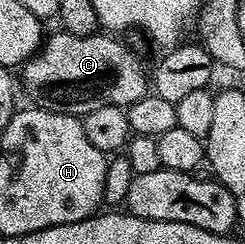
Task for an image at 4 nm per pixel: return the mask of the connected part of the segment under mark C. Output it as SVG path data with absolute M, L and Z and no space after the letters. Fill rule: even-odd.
M57 29L42 42L41 50L26 59L20 68L25 91L37 99L38 108L83 117L99 105L128 109L147 94L147 71L112 34L76 35Z

